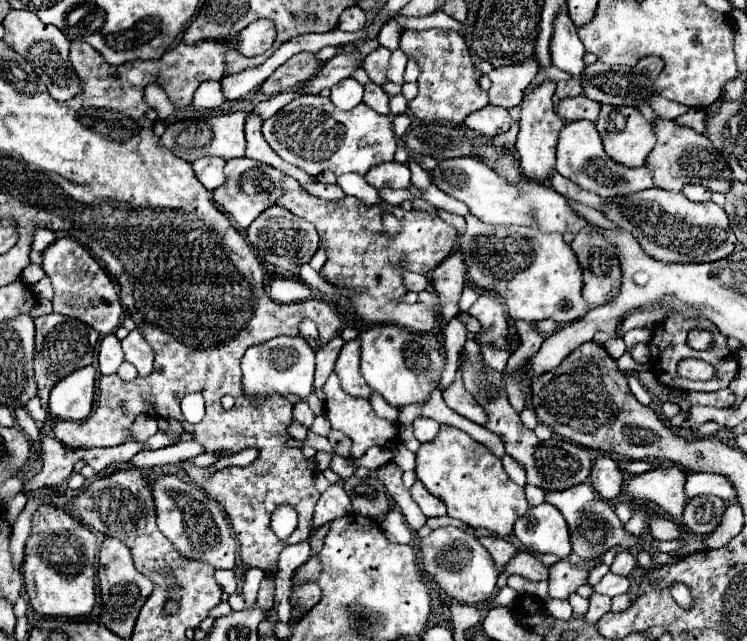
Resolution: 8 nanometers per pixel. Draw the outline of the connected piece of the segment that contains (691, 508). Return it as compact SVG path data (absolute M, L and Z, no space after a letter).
M701 495L685 505L683 523L697 535L713 533L727 509L727 503L715 495Z

